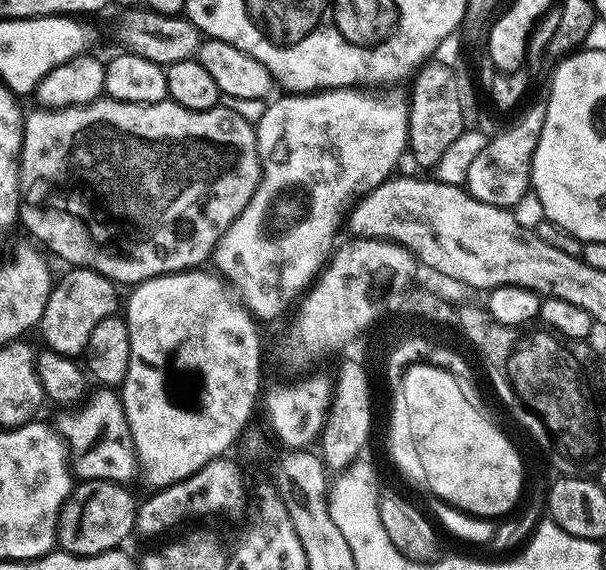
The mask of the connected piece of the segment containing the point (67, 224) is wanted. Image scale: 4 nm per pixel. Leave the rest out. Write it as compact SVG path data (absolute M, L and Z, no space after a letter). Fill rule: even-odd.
M102 97L85 103L82 107L58 107L56 109L36 109L24 116L25 132L21 142L19 161L19 189L21 209L19 223L26 227L46 252L54 251L63 262L73 267L86 267L106 275L118 285L136 285L153 279L157 275L174 275L176 271L188 271L202 266L210 258L217 241L233 224L235 217L243 213L247 201L255 193L261 180L261 158L257 149L257 132L254 124L248 123L239 113L227 105L218 105L206 111L183 109L183 105L172 101L163 103L128 103L118 99Z

